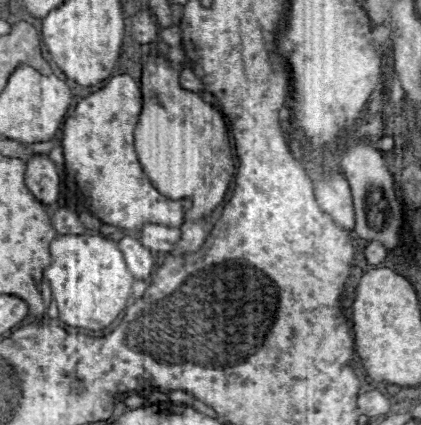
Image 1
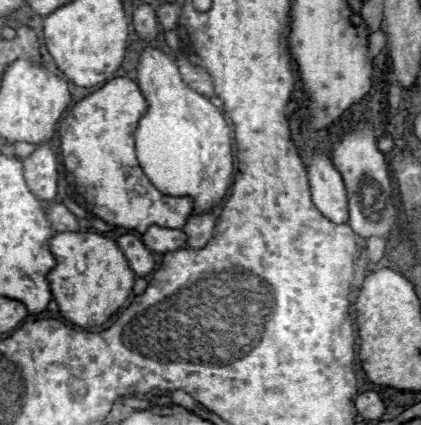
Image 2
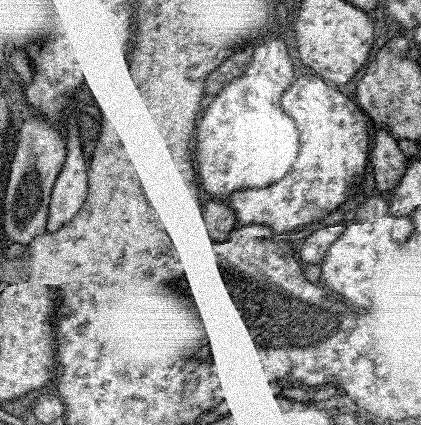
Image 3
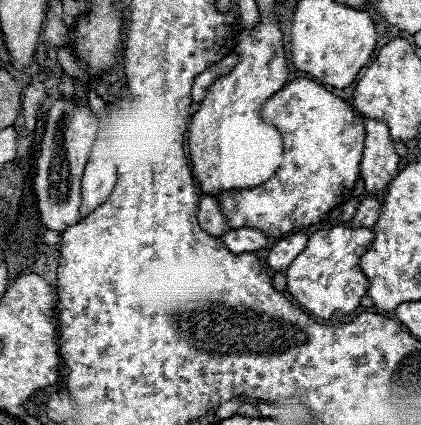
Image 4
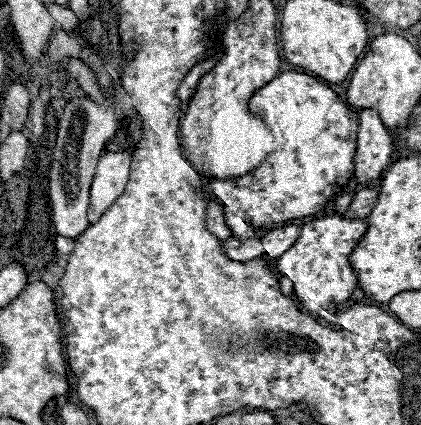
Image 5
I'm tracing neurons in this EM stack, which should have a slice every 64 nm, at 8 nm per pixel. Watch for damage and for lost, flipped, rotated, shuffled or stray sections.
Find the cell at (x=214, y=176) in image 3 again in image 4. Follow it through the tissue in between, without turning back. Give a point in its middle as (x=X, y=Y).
(x=232, y=147)

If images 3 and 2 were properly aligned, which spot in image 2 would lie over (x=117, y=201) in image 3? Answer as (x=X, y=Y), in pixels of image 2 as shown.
(x=275, y=192)

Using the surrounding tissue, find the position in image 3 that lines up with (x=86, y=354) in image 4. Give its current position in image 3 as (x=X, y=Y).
(x=80, y=357)

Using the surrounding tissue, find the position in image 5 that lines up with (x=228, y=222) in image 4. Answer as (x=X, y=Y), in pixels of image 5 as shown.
(x=236, y=230)

